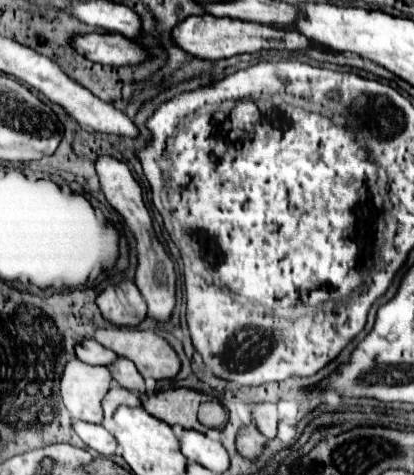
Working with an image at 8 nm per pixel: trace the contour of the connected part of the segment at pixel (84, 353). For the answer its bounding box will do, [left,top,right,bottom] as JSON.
[75,339,117,365]

